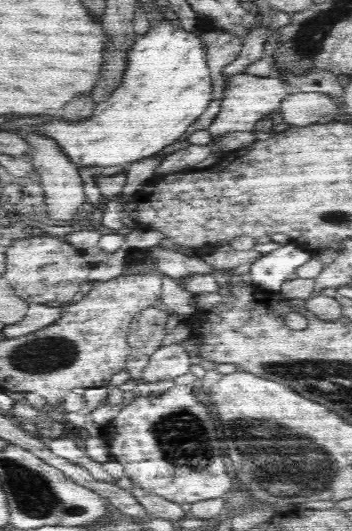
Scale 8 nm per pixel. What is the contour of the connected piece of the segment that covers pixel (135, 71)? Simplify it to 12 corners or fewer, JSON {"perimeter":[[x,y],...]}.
{"perimeter":[[157,23],[85,121],[35,129],[80,168],[171,145],[213,101],[201,37]]}

